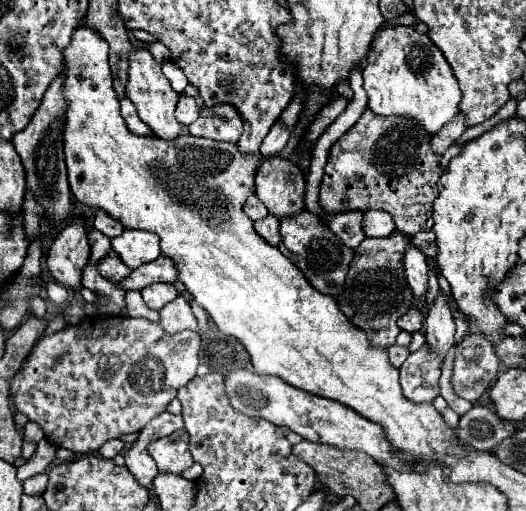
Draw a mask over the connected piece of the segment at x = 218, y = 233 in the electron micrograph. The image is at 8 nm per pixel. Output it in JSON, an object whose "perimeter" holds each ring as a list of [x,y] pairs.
{"perimeter":[[[80,27],[76,31],[76,35],[72,37],[72,43],[64,49],[64,59],[62,59],[62,69],[60,73],[64,75],[64,85],[62,85],[62,95],[64,99],[68,101],[68,109],[66,109],[66,125],[64,125],[64,155],[66,155],[66,167],[68,167],[68,181],[70,181],[70,189],[74,193],[74,197],[82,203],[82,205],[88,205],[88,207],[96,207],[96,209],[104,209],[106,213],[110,213],[114,219],[120,219],[120,223],[126,227],[126,229],[142,229],[142,231],[150,231],[150,233],[156,233],[160,237],[160,249],[162,249],[162,255],[174,259],[174,265],[176,265],[176,271],[178,271],[178,281],[184,283],[186,291],[194,297],[194,301],[204,309],[208,311],[210,319],[216,323],[216,327],[224,333],[224,335],[232,335],[236,337],[244,347],[246,351],[250,353],[252,357],[252,365],[254,365],[254,371],[258,375],[276,375],[280,379],[284,379],[288,385],[296,387],[296,389],[302,389],[302,391],[308,391],[308,393],[314,393],[314,395],[320,395],[320,397],[328,397],[328,399],[334,399],[334,401],[340,401],[348,407],[352,407],[354,411],[358,411],[360,415],[368,417],[370,421],[374,423],[380,423],[388,435],[388,439],[392,441],[392,445],[400,451],[400,455],[404,459],[412,459],[412,461],[418,461],[418,459],[440,459],[440,455],[444,453],[454,453],[454,455],[462,455],[460,447],[454,447],[458,443],[456,435],[454,435],[454,429],[450,429],[442,415],[434,409],[432,403],[426,403],[426,405],[420,405],[416,407],[414,403],[408,403],[400,391],[400,383],[398,383],[398,369],[394,369],[388,361],[388,353],[386,349],[376,349],[376,347],[370,347],[366,337],[364,337],[364,331],[360,331],[358,327],[354,327],[346,317],[344,313],[340,311],[338,303],[334,297],[330,295],[324,295],[320,291],[316,291],[304,277],[304,273],[290,261],[286,259],[278,247],[272,247],[268,245],[252,227],[252,221],[244,215],[242,207],[246,203],[246,199],[254,193],[254,175],[256,175],[256,169],[260,163],[256,163],[256,159],[244,159],[244,155],[240,155],[238,151],[238,145],[234,143],[220,143],[220,141],[208,141],[208,139],[200,139],[200,137],[192,137],[192,135],[180,135],[176,139],[170,139],[170,141],[164,141],[164,139],[154,139],[154,137],[138,137],[134,133],[128,131],[126,127],[126,121],[122,119],[120,115],[120,101],[118,101],[118,95],[112,87],[112,73],[110,73],[110,67],[108,67],[108,45],[104,43],[104,39],[100,39],[98,35],[94,35],[94,31],[88,31],[88,27]]]}

